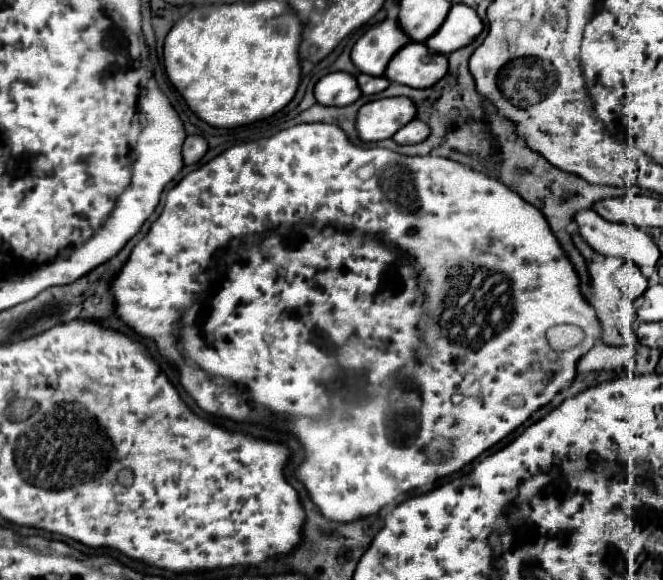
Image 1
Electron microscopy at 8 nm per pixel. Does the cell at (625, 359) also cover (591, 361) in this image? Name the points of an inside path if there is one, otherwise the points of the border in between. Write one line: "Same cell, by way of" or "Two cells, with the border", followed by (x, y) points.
Same cell, by way of (609, 359)

